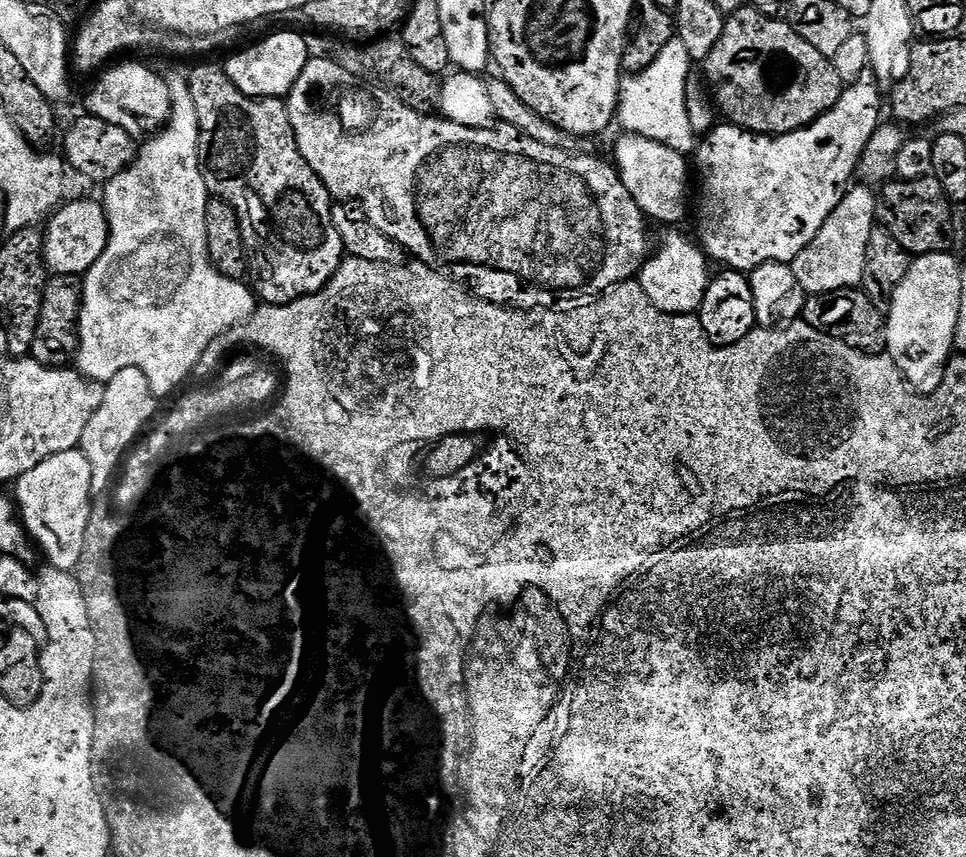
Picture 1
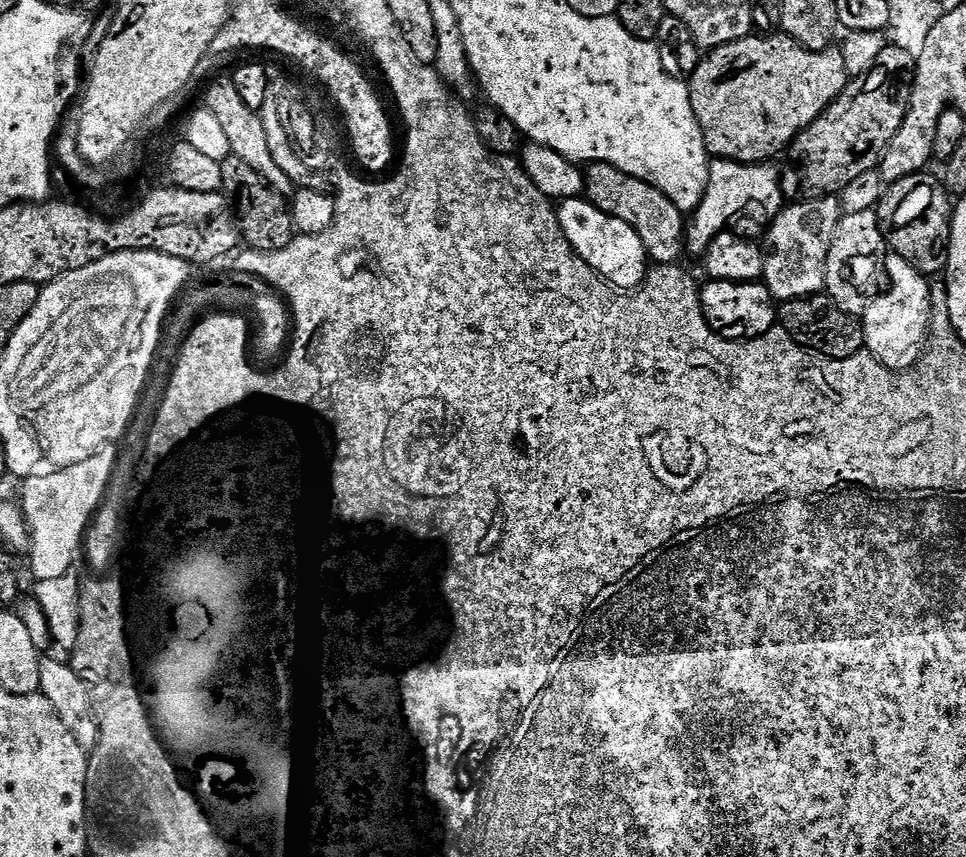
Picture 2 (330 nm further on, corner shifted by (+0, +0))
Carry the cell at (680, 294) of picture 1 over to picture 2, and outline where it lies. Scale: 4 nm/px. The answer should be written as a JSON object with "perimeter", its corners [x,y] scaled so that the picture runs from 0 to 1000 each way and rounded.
{"perimeter":[[[608,231],[579,235],[578,251],[584,275],[590,282],[590,287],[623,326],[628,327],[634,335],[643,338],[657,338],[666,331],[667,326],[671,323],[673,305],[669,287],[665,282],[665,278],[660,278],[656,264],[644,259],[644,254],[636,254],[631,250],[619,245],[619,240],[615,240],[613,235]]]}

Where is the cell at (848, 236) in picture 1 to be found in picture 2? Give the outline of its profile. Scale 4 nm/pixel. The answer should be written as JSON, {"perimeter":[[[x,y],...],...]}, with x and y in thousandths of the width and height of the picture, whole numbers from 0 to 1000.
{"perimeter":[[[853,226],[833,238],[817,237],[802,257],[794,263],[795,277],[789,280],[791,295],[790,330],[795,333],[804,351],[831,350],[854,340],[855,301],[870,258],[871,235]]]}

